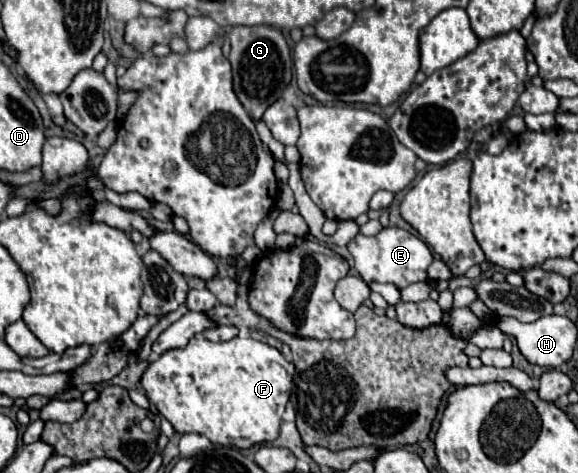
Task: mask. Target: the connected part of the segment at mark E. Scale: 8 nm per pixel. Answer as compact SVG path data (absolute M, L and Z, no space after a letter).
M385 227L381 233L377 233L377 237L367 237L359 233L349 241L347 249L355 259L355 269L365 281L391 283L397 289L403 289L417 281L427 281L427 267L433 261L429 247L419 237L399 227Z

